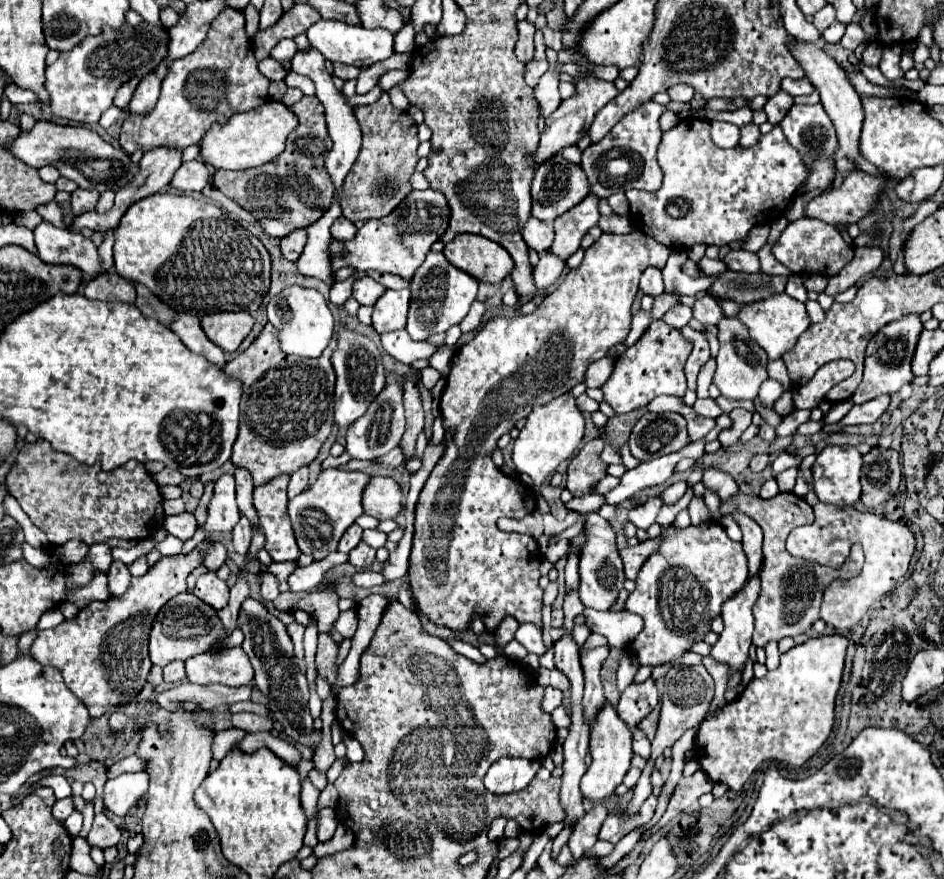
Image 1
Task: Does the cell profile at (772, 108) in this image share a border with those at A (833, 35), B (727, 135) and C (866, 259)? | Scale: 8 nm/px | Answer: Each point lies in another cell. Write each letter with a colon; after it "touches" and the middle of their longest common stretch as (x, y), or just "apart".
A: apart
B: apart
C: apart

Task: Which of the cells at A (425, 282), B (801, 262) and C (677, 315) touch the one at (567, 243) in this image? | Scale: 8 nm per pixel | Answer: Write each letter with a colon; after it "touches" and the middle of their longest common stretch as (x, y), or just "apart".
A: apart
B: apart
C: apart

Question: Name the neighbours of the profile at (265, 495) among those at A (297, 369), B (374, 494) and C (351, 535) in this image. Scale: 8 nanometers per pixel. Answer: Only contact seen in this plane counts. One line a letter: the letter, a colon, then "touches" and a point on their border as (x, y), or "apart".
A: touches (273, 478)
B: apart
C: apart

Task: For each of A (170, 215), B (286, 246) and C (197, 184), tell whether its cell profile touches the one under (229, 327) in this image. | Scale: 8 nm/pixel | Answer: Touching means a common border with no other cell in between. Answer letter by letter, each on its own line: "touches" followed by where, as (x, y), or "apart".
A: touches (228, 311)
B: apart
C: apart

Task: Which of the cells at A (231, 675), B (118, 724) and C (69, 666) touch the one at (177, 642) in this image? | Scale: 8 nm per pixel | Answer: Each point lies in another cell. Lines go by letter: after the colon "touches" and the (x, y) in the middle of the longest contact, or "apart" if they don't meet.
A: touches (196, 654)
B: apart
C: touches (153, 623)

